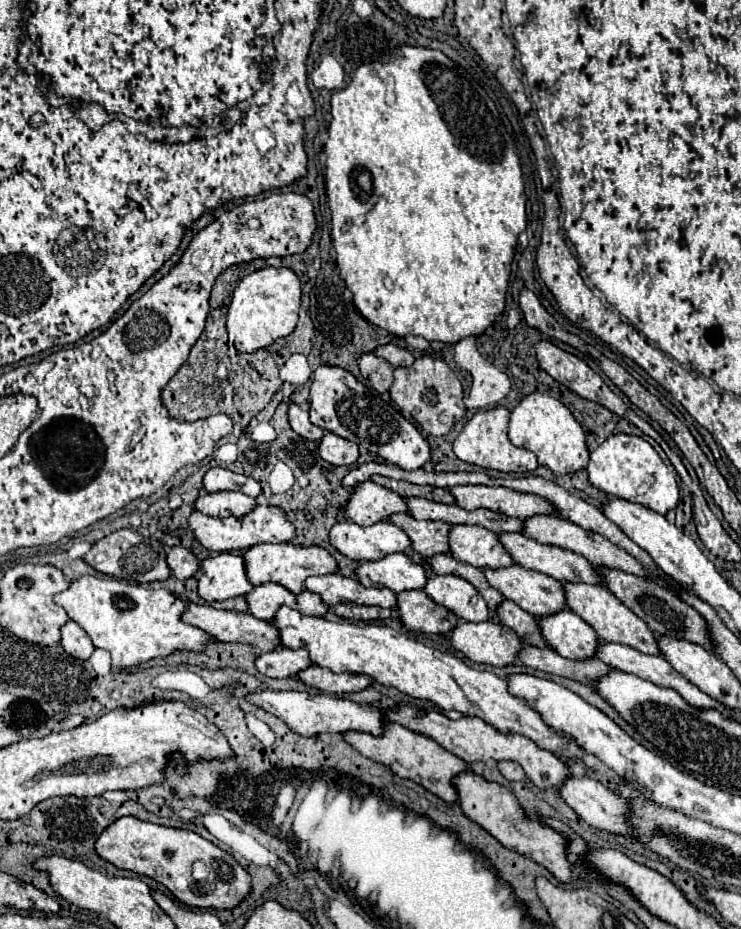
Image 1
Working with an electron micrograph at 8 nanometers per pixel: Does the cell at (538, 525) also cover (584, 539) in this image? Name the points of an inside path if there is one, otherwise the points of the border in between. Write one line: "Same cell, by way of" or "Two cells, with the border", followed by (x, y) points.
Same cell, by way of (551, 525)

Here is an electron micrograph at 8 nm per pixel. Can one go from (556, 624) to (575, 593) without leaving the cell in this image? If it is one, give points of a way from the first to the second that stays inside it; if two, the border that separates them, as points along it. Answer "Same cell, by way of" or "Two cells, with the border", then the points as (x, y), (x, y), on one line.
Two cells, with the border (568, 609), (575, 612), (584, 622), (592, 626), (603, 641)

